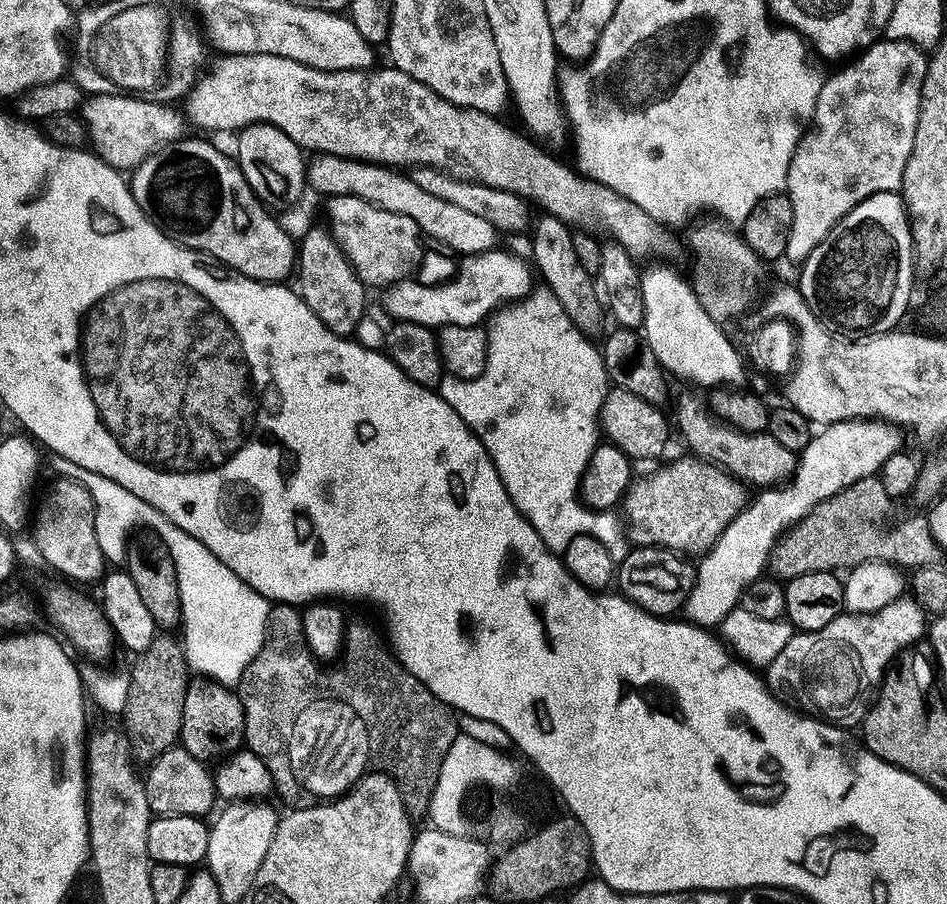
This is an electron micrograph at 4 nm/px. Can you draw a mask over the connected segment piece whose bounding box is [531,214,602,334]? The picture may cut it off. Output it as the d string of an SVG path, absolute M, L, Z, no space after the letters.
M544 214L541 217L534 224L536 238L532 242L531 259L539 275L541 272L548 282L547 291L560 301L564 314L575 322L581 332L592 334L591 332L600 328L600 304L602 308L601 297L600 300L596 297L596 288L592 285L595 284L594 277L585 270L582 262L578 262L578 250L574 250L573 229L553 216Z

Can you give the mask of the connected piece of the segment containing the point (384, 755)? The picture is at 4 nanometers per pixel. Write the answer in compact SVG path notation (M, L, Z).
M276 604L271 614L269 614L268 640L262 646L258 658L254 658L254 662L244 672L243 678L238 685L238 697L245 708L245 743L249 751L252 751L258 758L261 758L264 765L270 770L274 780L275 791L278 794L282 793L282 798L288 804L287 807L289 809L296 810L303 805L304 801L302 800L304 796L302 792L318 796L324 793L327 788L344 788L343 790L350 790L369 774L387 773L387 775L396 781L400 792L403 793L403 804L406 806L409 816L414 820L419 820L419 818L422 820L427 817L430 798L434 794L441 772L444 771L446 758L450 754L450 750L454 746L456 739L462 735L460 721L457 713L448 704L443 704L426 685L418 682L418 678L414 678L414 674L410 674L400 665L399 660L385 647L382 640L381 644L379 638L370 629L353 623L348 629L344 655L340 657L335 666L329 667L332 668L329 672L323 672L320 669L323 667L321 667L316 657L308 649L306 634L304 633L304 617L301 609L291 604Z

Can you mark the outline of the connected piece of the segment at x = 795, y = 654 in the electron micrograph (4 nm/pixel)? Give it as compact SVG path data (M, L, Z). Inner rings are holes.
M913 598L894 602L886 606L886 610L875 612L873 616L841 614L838 618L834 618L834 622L830 622L830 626L826 626L826 630L793 635L789 645L782 650L782 654L766 668L766 683L773 693L787 698L793 705L799 706L813 717L845 730L859 729L876 702L888 669L899 661L903 653L919 645L916 643L923 636L925 639L929 628L929 617Z

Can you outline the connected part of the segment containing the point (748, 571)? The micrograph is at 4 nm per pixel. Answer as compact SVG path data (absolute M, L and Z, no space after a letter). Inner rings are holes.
M847 420L841 424L829 424L821 434L813 435L810 446L799 457L799 467L796 469L794 479L783 486L773 487L771 490L764 490L760 496L751 501L748 507L741 512L740 517L731 524L718 538L711 552L707 553L699 561L696 574L696 589L690 594L686 616L699 628L716 630L721 627L724 620L732 611L740 608L740 599L744 597L744 591L761 579L769 569L769 561L776 549L776 545L785 537L786 533L801 524L809 514L817 508L824 500L834 498L842 490L854 486L871 476L879 476L886 462L894 458L894 454L901 451L900 444L901 429L895 424L875 420Z

